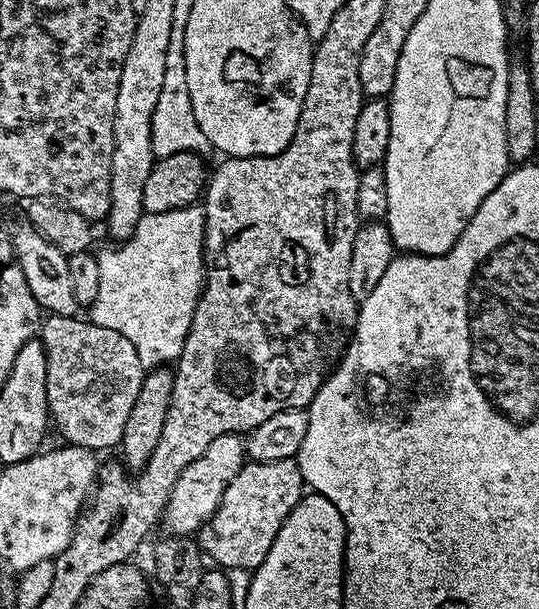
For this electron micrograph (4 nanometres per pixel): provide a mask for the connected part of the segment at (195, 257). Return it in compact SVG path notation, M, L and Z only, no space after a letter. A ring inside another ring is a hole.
M199 206L164 212L144 212L133 234L116 243L116 248L98 249L101 266L101 282L97 286L97 302L89 309L92 324L105 326L105 330L117 330L137 350L144 370L162 368L176 363L185 346L189 328L193 326L193 314L203 293L205 265L203 262L203 235L205 218Z

